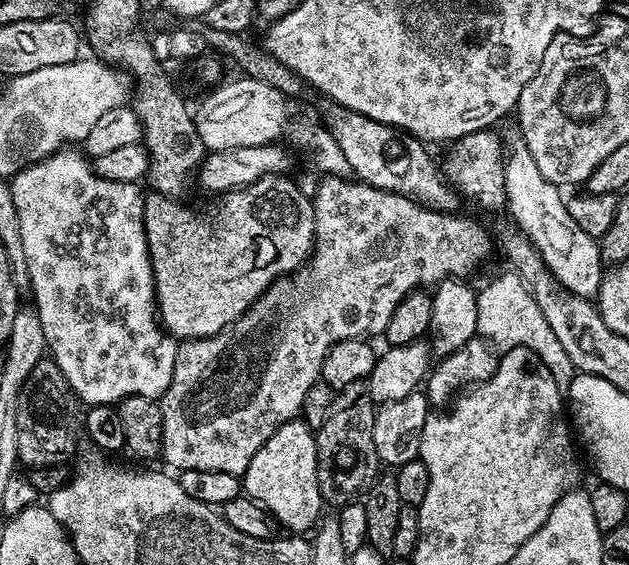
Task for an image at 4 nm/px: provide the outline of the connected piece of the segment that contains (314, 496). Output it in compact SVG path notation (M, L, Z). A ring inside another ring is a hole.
M298 418L288 420L283 427L275 430L275 434L271 434L269 441L251 458L251 466L247 466L243 477L243 492L256 504L260 504L280 527L282 524L290 528L293 531L290 533L305 534L309 527L312 529L323 516L323 501L317 481L317 438L314 429Z

